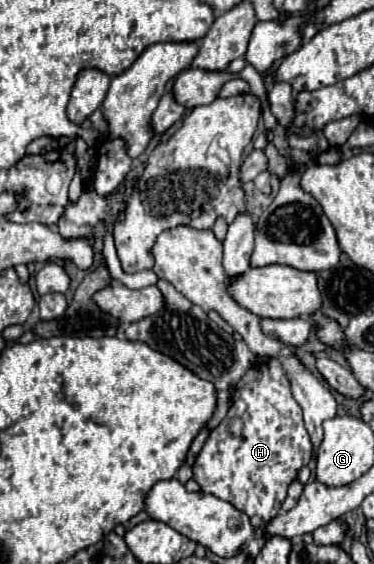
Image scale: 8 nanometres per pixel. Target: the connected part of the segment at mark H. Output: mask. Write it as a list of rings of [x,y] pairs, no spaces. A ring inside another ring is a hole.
[[[269,359],[267,363],[259,363],[251,367],[245,373],[245,379],[241,379],[235,385],[231,399],[233,403],[227,411],[227,417],[211,431],[207,443],[203,445],[193,465],[193,479],[199,483],[203,493],[211,493],[211,495],[217,495],[219,499],[233,503],[239,511],[249,515],[255,527],[263,527],[279,513],[281,503],[287,495],[287,487],[291,485],[291,481],[295,481],[299,469],[311,461],[313,445],[301,419],[301,407],[293,399],[289,381],[285,379],[285,373],[281,369],[281,363],[277,363],[277,359]],[[233,417],[241,417],[245,423],[241,437],[233,437],[227,433],[227,423]]]

